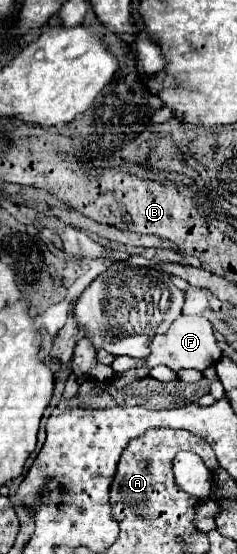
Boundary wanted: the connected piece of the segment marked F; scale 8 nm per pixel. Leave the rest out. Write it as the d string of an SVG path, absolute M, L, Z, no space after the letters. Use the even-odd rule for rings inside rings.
M179 316L167 334L163 336L155 336L151 340L151 354L145 358L147 368L165 364L171 370L179 372L181 368L195 368L195 370L205 370L209 366L213 366L219 358L221 358L221 348L219 342L215 338L213 332L213 324L205 318L205 316Z

